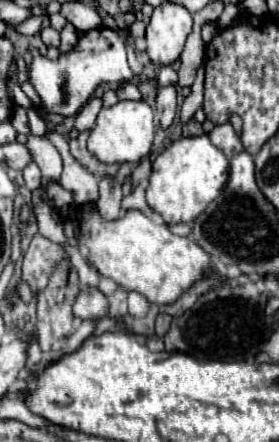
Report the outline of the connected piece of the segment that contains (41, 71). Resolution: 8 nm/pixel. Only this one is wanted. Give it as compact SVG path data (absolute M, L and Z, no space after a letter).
M97 27L97 29L83 33L77 47L61 55L57 61L51 61L47 57L35 57L31 63L31 71L29 71L29 81L39 93L43 107L49 113L59 113L63 117L75 115L87 103L89 95L95 91L99 83L103 81L123 83L131 79L133 79L133 71L127 63L125 41L117 31L109 27Z

